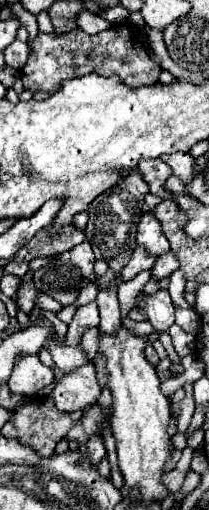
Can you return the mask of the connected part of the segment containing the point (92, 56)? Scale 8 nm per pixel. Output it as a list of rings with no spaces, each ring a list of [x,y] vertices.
[[[113,25],[103,33],[97,35],[87,35],[81,29],[73,29],[61,35],[47,35],[39,33],[31,43],[29,43],[29,59],[25,67],[21,69],[21,81],[23,87],[29,91],[47,91],[55,93],[61,85],[63,79],[69,77],[83,77],[87,73],[99,73],[99,75],[113,75],[117,73],[123,83],[131,87],[141,87],[141,85],[153,85],[159,79],[161,67],[149,57],[143,35],[137,29],[131,29],[129,25]]]

